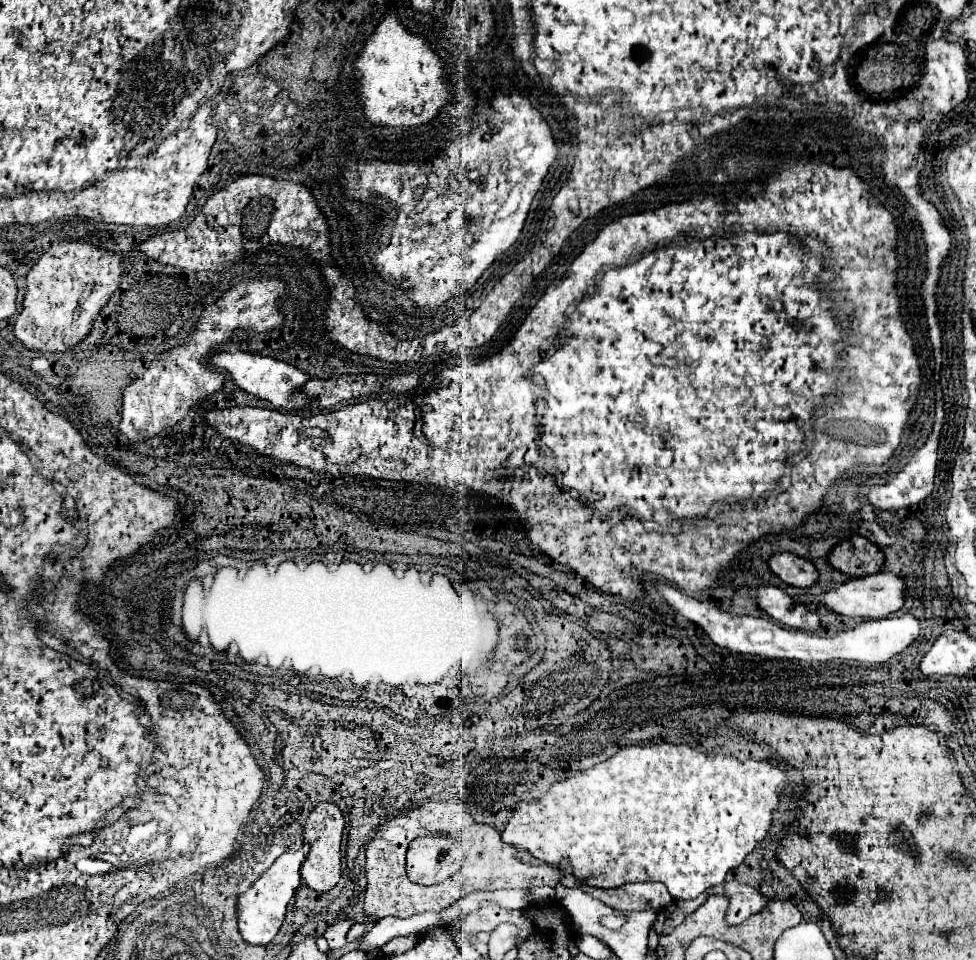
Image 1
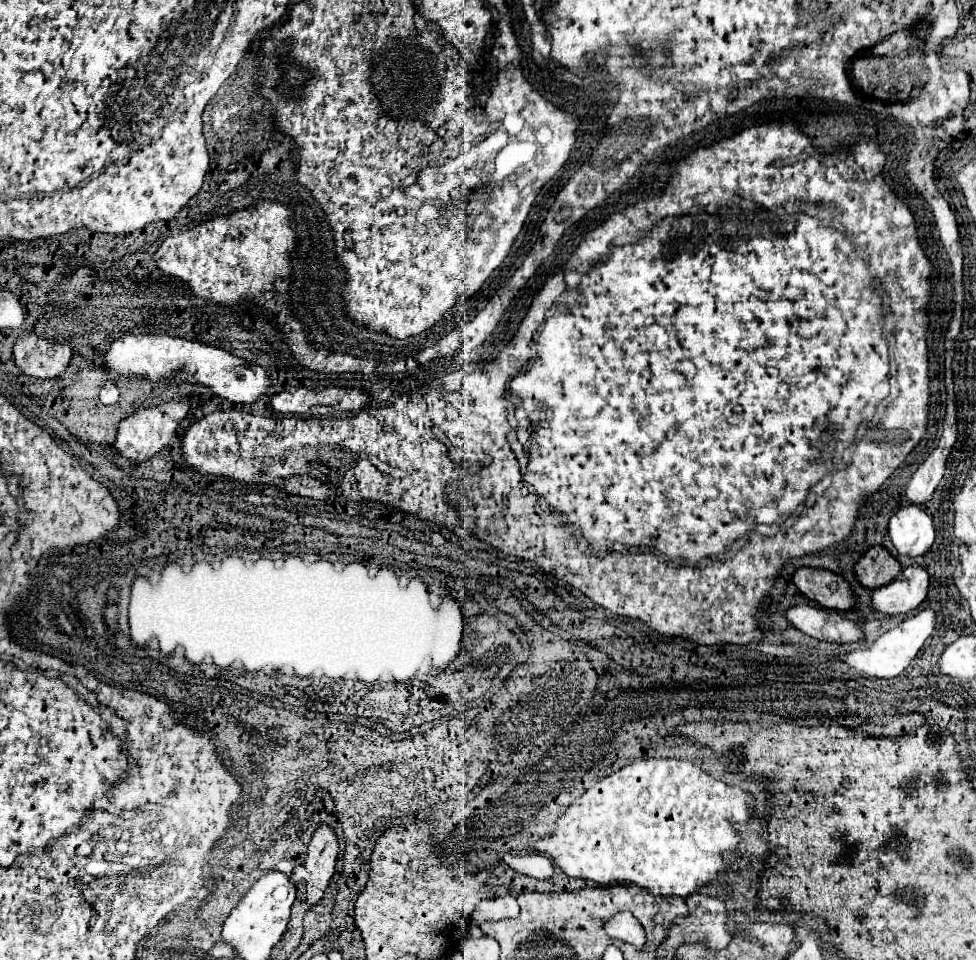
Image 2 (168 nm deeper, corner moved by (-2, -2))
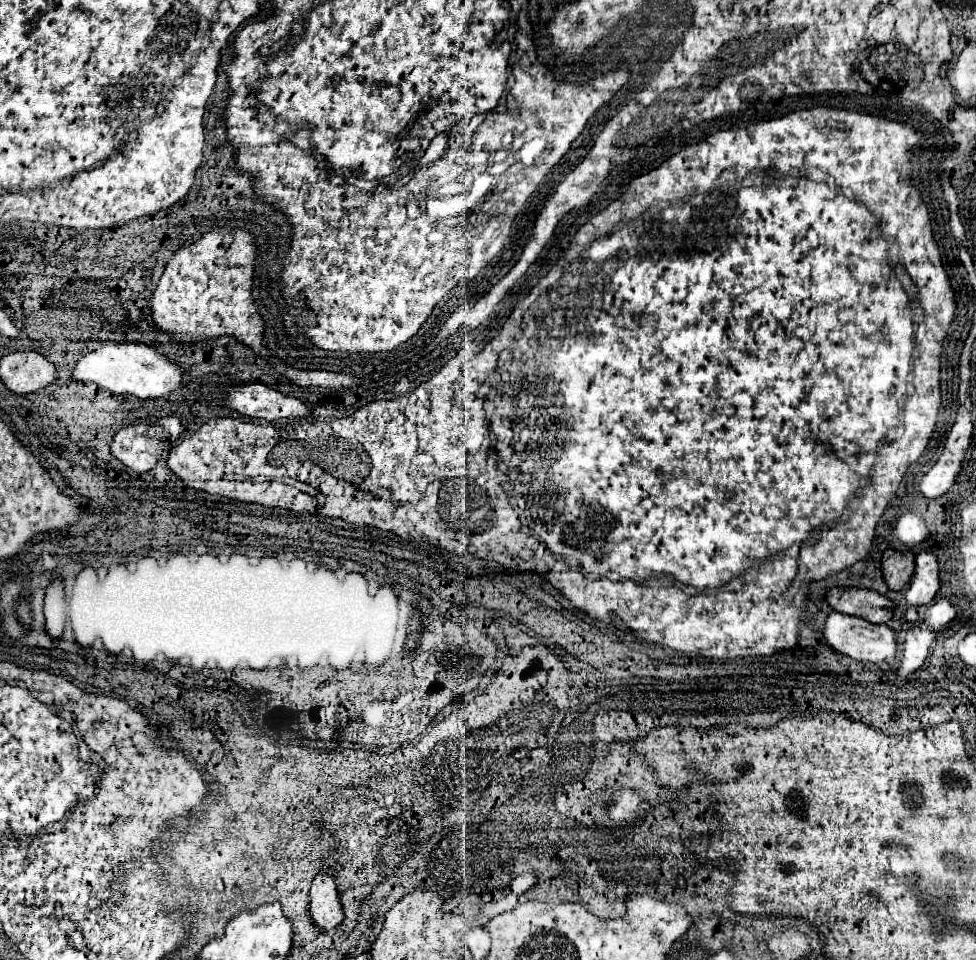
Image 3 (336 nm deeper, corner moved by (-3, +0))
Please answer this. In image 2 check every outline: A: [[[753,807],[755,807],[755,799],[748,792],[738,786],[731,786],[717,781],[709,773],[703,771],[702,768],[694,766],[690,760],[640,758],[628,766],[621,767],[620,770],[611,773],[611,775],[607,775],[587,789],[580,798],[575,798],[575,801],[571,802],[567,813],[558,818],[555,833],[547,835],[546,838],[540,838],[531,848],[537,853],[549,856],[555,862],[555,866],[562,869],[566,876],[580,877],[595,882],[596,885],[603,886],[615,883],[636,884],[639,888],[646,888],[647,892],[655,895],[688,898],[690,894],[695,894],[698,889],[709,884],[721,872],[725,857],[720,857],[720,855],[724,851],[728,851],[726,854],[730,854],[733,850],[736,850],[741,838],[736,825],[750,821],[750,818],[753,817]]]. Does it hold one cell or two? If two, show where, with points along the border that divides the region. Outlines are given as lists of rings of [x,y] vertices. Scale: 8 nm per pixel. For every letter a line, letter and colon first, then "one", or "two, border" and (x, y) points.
A: one

